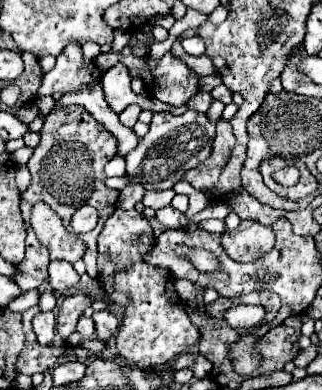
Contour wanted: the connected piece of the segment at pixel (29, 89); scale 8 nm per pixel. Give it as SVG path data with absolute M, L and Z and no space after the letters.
M22 51L21 57L23 59L25 68L22 72L22 77L16 79L16 83L22 87L22 97L24 97L24 105L32 103L34 97L38 95L38 87L42 81L42 67L38 63L38 59L32 53Z

